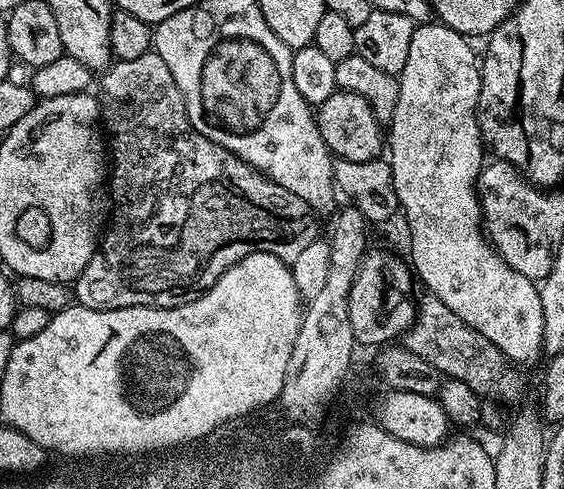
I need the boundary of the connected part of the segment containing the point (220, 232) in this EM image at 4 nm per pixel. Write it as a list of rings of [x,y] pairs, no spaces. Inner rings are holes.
[[[151,51],[140,55],[140,59],[115,60],[101,74],[101,77],[102,86],[96,89],[96,93],[100,98],[100,121],[108,138],[108,153],[112,158],[112,168],[108,173],[108,197],[112,202],[112,208],[109,210],[108,224],[100,238],[97,251],[84,267],[82,274],[73,282],[72,293],[77,304],[89,309],[123,309],[137,305],[151,305],[154,309],[171,309],[185,303],[191,295],[211,289],[220,279],[220,275],[224,275],[224,271],[228,271],[248,255],[267,253],[276,255],[276,259],[289,263],[296,260],[308,248],[308,243],[312,243],[319,236],[319,218],[314,210],[308,207],[308,203],[300,199],[300,195],[288,191],[288,187],[280,187],[280,183],[263,177],[251,165],[232,155],[232,151],[212,143],[212,139],[195,131],[186,114],[184,95],[180,95],[180,87],[176,87],[176,79],[172,79],[172,71],[168,71],[168,66],[165,65],[164,59],[160,59],[158,53]]]

